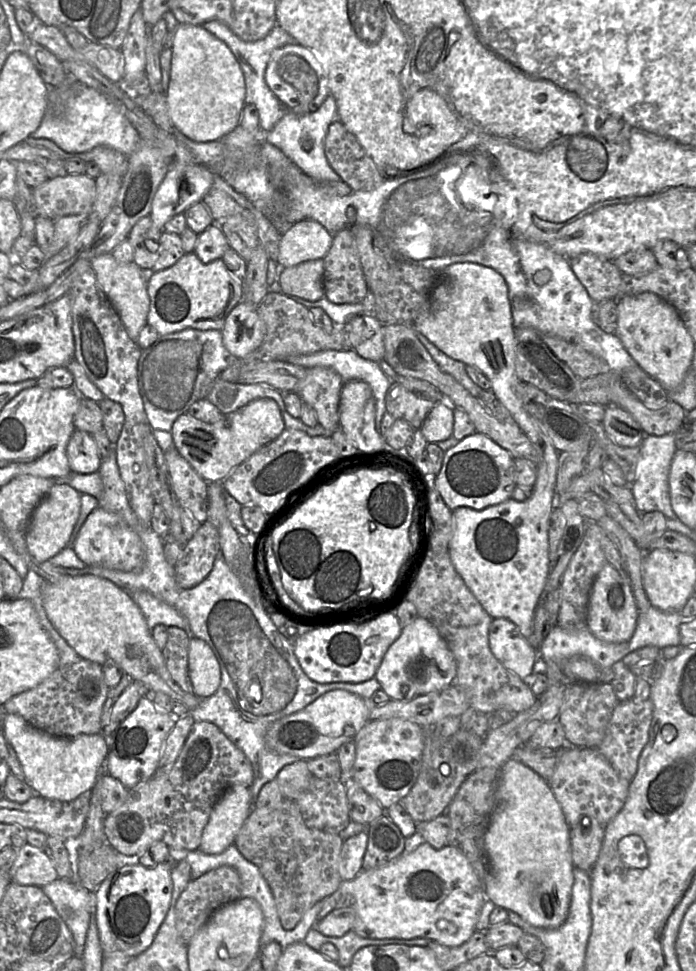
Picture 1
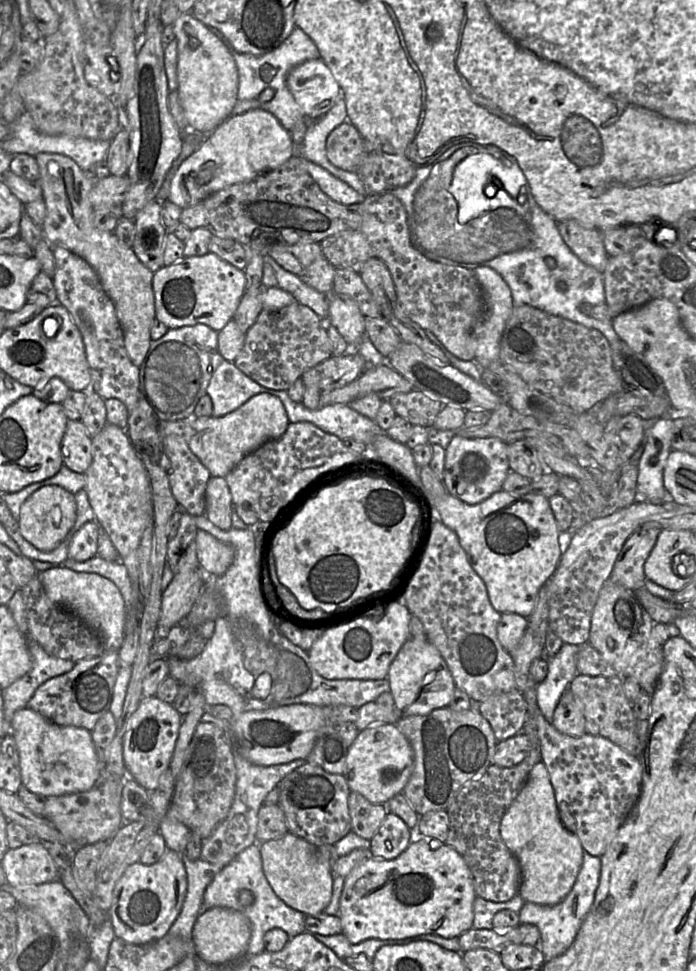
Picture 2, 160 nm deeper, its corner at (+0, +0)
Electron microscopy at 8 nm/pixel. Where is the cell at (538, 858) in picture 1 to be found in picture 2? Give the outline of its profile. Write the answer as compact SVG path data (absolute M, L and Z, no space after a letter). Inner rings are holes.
M544 763L535 764L500 822L500 835L521 868L518 890L525 903L556 905L572 889L580 871L584 850L578 837L562 823Z

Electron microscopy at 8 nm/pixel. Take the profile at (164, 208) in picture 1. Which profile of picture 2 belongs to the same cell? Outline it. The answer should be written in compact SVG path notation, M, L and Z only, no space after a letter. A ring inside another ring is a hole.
M254 109L241 115L231 116L210 135L206 135L206 140L200 148L179 166L171 181L167 200L182 209L191 208L229 186L251 181L280 167L294 155L295 144L290 132L270 112Z

